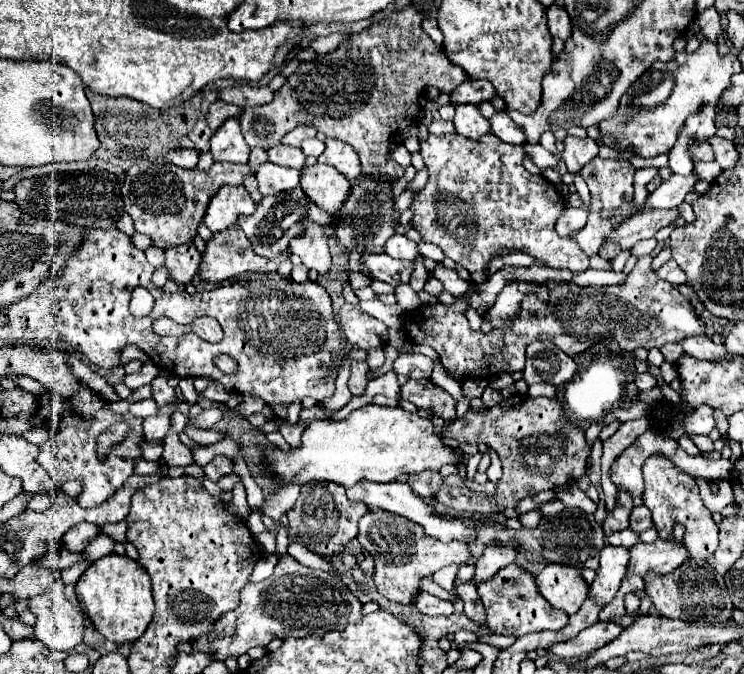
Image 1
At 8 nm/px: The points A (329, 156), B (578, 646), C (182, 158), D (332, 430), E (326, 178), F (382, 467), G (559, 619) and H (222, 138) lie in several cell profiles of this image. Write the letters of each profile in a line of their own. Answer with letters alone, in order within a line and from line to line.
A
B
C
D F
E
G
H

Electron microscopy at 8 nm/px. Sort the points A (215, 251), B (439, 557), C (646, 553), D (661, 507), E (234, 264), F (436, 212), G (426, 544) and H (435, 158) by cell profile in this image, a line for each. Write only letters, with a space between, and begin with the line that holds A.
A E
B G
C
D
F H

